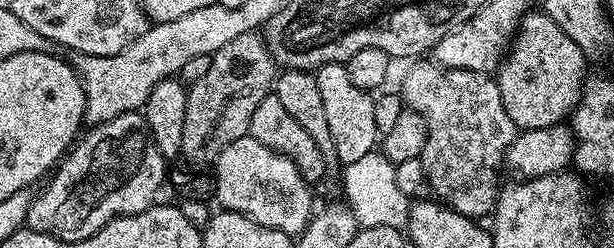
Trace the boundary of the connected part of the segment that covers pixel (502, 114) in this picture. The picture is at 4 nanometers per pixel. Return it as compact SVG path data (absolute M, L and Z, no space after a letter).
M416 61L411 64L412 68L404 75L404 80L398 88L399 94L402 96L407 110L417 111L418 114L426 121L426 145L422 145L422 153L420 154L420 164L424 170L424 178L429 188L433 187L435 198L443 203L445 207L451 207L453 211L462 213L467 219L483 220L485 217L491 216L496 209L496 200L498 198L498 186L496 187L496 166L501 166L504 163L504 154L508 151L508 146L512 140L516 138L518 129L514 125L514 121L510 121L510 116L507 115L506 109L502 105L502 97L498 93L498 85L495 78L489 77L487 74L478 71L467 71L466 69L448 69L437 65L435 62L427 61L428 63L420 63L424 61Z

